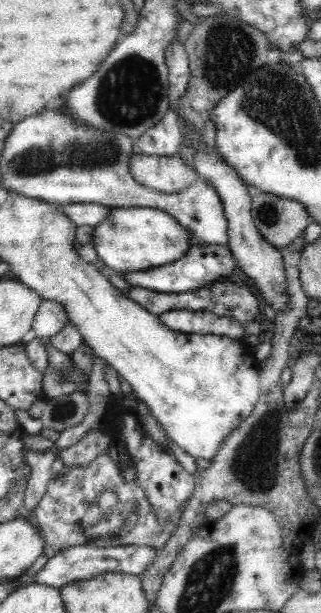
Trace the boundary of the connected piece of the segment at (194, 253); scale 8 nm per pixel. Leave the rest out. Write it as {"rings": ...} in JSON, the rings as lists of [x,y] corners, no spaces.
{"rings":[[[206,245],[190,246],[183,257],[177,261],[150,270],[131,272],[124,275],[125,281],[132,287],[152,289],[159,293],[185,293],[200,290],[221,279],[231,279],[235,269],[239,268],[228,246]]]}

